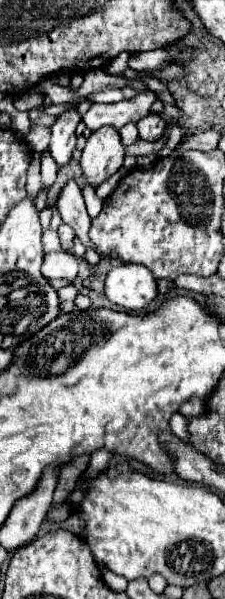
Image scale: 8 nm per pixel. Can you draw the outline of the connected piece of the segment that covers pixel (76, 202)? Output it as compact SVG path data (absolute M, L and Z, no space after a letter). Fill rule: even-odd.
M75 179L67 181L67 185L61 189L57 197L57 213L61 215L61 221L67 223L75 235L81 239L85 247L93 247L89 241L89 225L91 217L87 215L85 209L85 199L81 195L81 187L75 183Z

